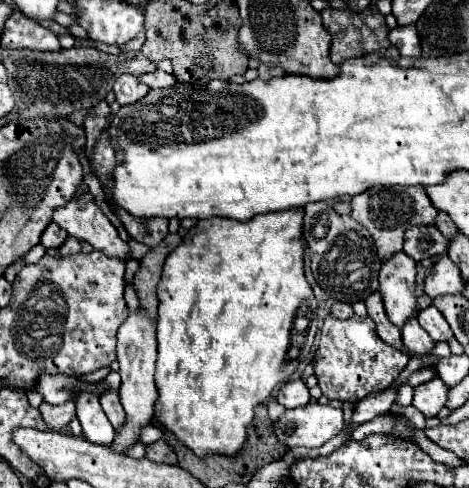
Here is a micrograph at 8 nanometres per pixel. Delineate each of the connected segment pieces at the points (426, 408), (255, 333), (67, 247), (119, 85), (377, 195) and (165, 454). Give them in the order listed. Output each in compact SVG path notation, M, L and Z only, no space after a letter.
M433 378L421 386L415 388L413 406L425 414L425 418L433 418L439 414L441 408L447 404L449 388L441 382L441 378Z
M283 210L283 212L267 212L267 214L257 214L253 216L251 220L247 222L239 222L239 220L231 220L231 218L221 218L221 216L213 216L213 218L207 218L207 220L199 220L189 232L187 236L183 238L183 242L167 256L165 260L165 266L163 266L163 276L161 276L161 282L157 286L157 296L159 296L159 318L157 318L157 342L159 342L159 358L157 358L157 374L155 374L155 382L157 382L157 392L159 392L159 398L155 402L155 422L161 426L163 432L167 434L173 434L179 442L183 442L191 452L195 452L195 456L199 458L205 458L205 456L211 456L211 454L221 454L221 456L237 456L239 450L243 448L245 440L247 440L247 428L255 416L255 406L257 404L265 404L267 398L271 396L271 392L281 384L281 382L287 382L289 376L297 370L299 362L301 362L301 352L303 350L309 350L313 346L313 338L315 338L315 332L317 332L317 300L313 296L313 290L311 286L307 284L305 280L305 272L303 272L303 244L301 244L301 226L303 226L303 212L299 210Z
M69 236L61 246L59 246L59 254L63 254L63 256L67 256L67 254L77 254L77 252L91 252L93 248L87 244L87 242L83 242L83 240L77 240L77 238L73 238L73 236Z
M125 74L125 76L115 80L113 92L115 92L115 98L117 98L119 106L127 106L127 104L133 104L133 102L141 100L149 92L149 88L141 82L137 82L135 76Z
M395 186L395 188L373 188L351 198L351 216L361 222L373 236L377 244L379 258L383 262L391 260L393 254L403 250L403 234L409 226L435 224L437 210L433 208L423 186Z
M161 438L149 446L145 446L145 456L153 462L163 462L163 464L177 464L175 450Z

